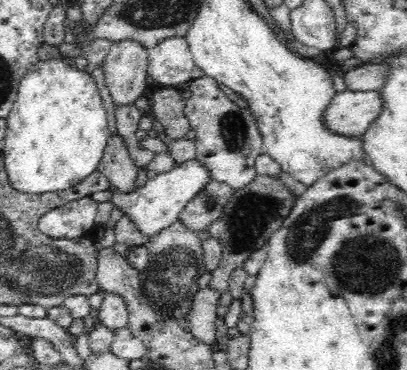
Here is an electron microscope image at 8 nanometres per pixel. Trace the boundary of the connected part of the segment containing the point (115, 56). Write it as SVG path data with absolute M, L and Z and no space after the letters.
M133 41L114 43L101 66L116 107L134 105L146 92L148 49Z

